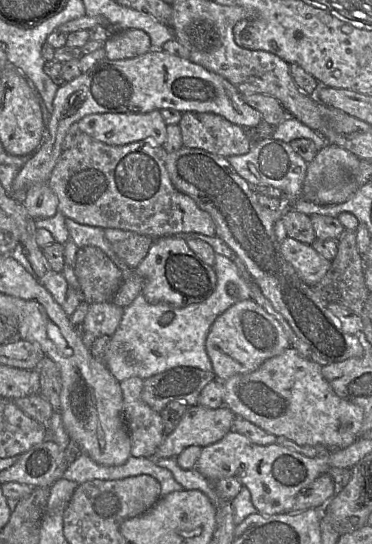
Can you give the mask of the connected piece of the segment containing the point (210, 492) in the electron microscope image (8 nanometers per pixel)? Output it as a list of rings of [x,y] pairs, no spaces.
[[[153,457],[157,466],[171,471],[175,480],[183,487],[184,490],[199,490],[209,497],[213,505],[218,507],[221,504],[221,497],[215,489],[215,484],[206,479],[199,471],[194,469],[182,469],[178,466],[176,458],[157,458]]]

